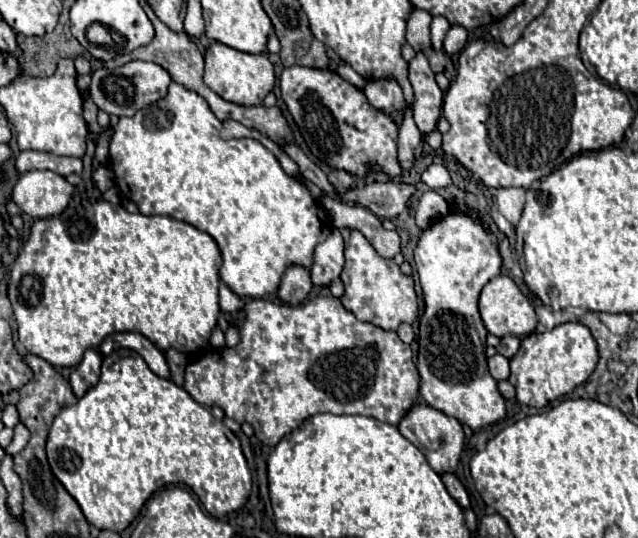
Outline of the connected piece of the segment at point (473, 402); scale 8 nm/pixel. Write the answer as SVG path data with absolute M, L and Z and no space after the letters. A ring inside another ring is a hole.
M451 209L421 233L413 259L425 301L417 355L421 399L471 429L493 425L505 417L505 399L487 367L487 329L477 301L485 283L501 273L503 261L497 237L467 213ZM437 359L445 359L439 369Z

